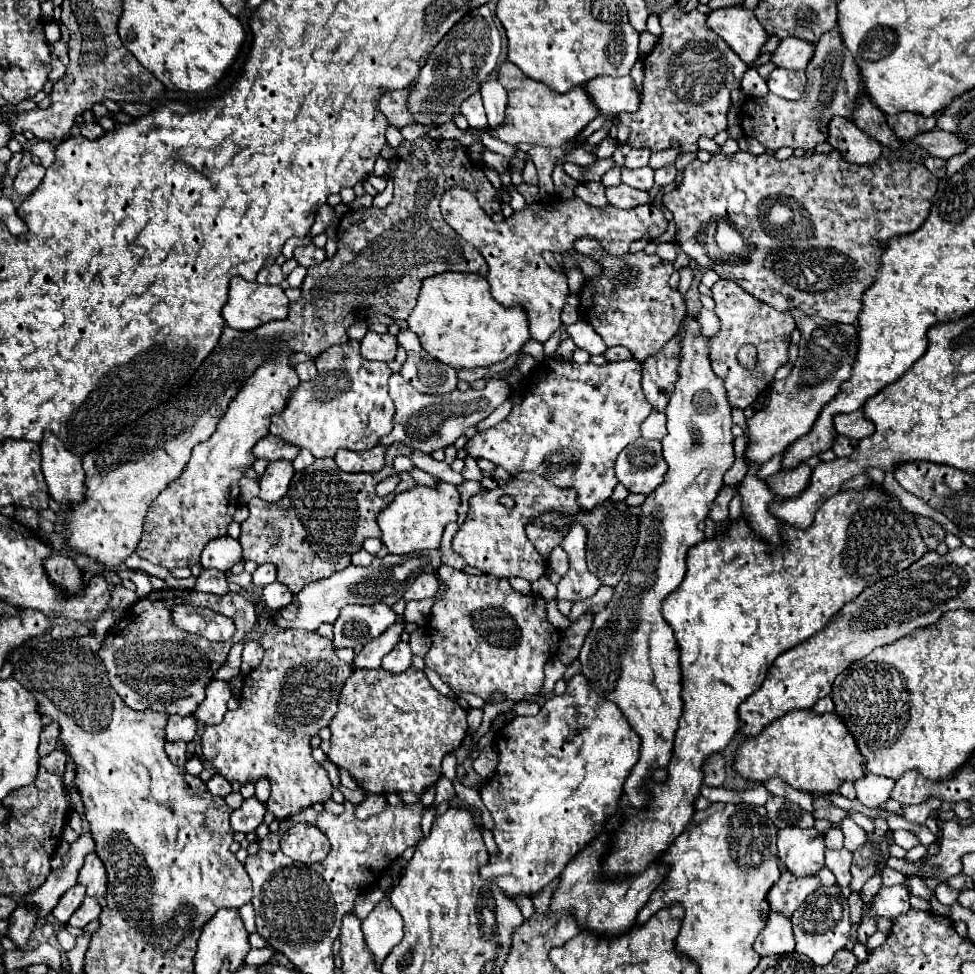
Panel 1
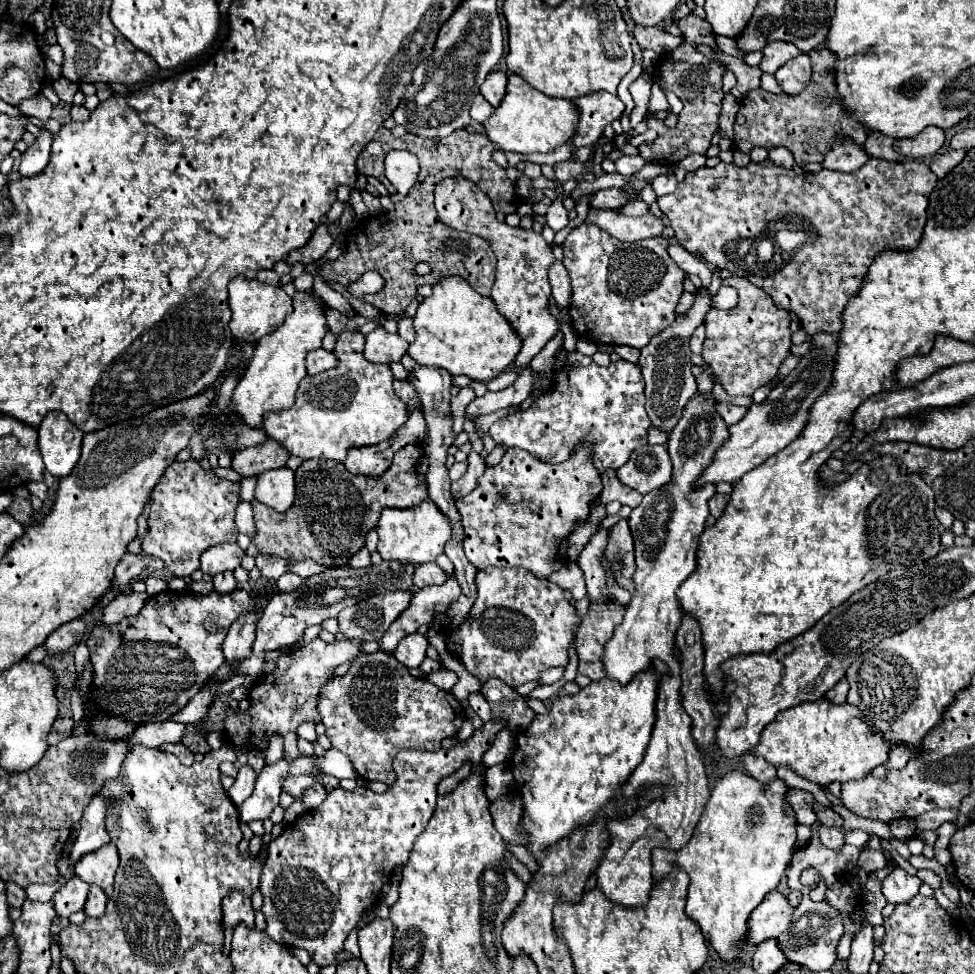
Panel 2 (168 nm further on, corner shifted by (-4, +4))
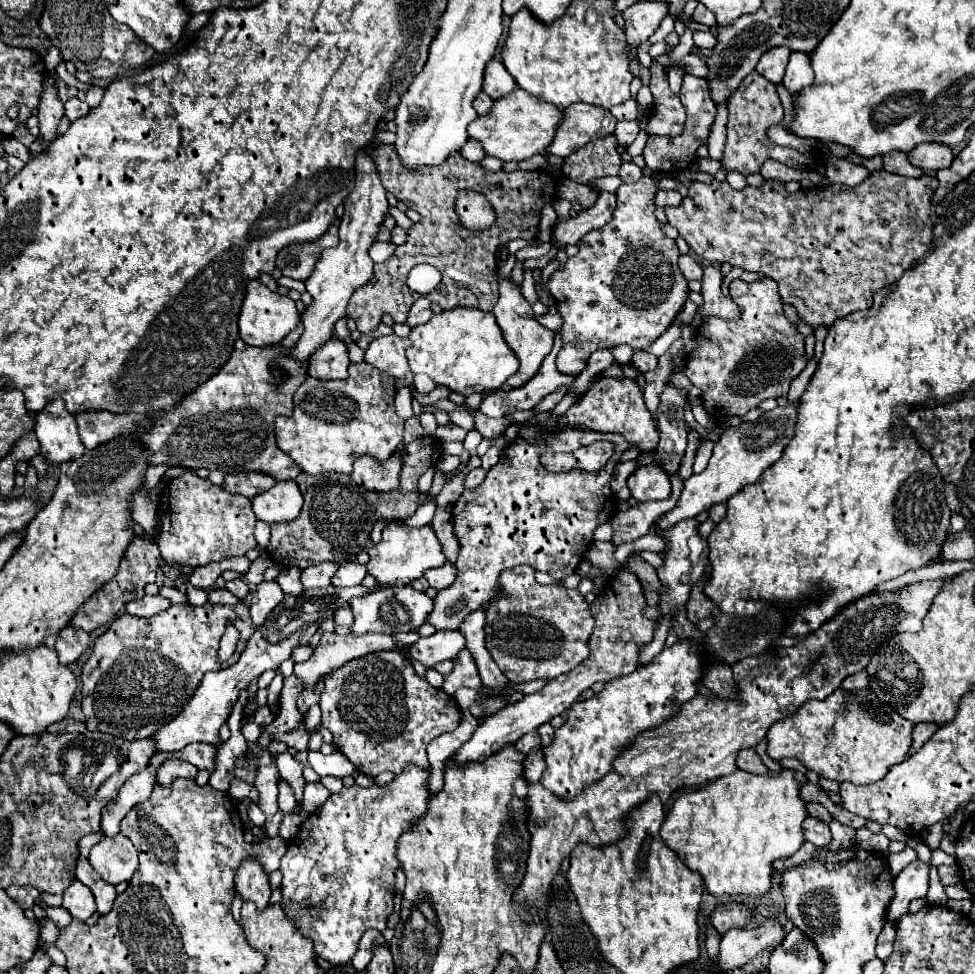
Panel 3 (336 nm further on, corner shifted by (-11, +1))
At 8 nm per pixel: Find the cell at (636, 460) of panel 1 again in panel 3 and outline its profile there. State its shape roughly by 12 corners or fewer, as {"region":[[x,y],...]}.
{"region":[[657,463],[627,479],[635,501],[669,499],[669,475]]}

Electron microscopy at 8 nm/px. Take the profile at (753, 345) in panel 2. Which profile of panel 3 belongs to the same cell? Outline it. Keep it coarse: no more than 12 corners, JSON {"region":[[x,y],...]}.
{"region":[[773,279],[731,281],[685,375],[715,419],[787,395],[803,335]]}

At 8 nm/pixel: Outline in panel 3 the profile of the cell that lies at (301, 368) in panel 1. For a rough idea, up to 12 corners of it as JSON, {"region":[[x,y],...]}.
{"region":[[331,339],[311,355],[309,375],[349,377],[349,353]]}

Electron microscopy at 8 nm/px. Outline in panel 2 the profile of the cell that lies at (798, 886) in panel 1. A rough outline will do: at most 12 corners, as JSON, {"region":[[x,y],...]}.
{"region":[[782,892],[750,916],[748,944],[778,938],[794,908]]}

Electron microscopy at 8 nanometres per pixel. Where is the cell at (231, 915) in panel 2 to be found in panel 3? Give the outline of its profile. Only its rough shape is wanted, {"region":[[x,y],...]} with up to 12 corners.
{"region":[[243,859],[235,891],[261,911],[271,897],[259,859]]}

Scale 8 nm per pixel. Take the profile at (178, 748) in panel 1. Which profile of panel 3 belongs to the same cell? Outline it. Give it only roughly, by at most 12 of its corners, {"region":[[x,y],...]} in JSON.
{"region":[[167,759],[157,775],[161,785],[177,777],[195,779],[197,771],[181,759]]}

